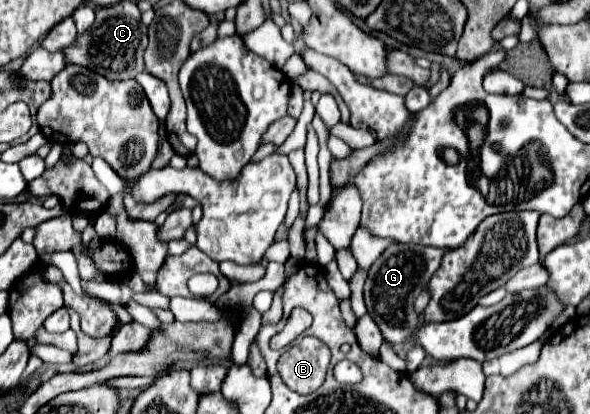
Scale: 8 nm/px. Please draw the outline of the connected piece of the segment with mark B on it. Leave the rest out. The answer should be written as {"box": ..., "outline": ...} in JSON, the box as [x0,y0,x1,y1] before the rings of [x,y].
{"box":[277,337,329,395],"outline":[[[303,337],[279,357],[277,371],[285,385],[301,395],[307,395],[321,387],[327,365],[329,349],[315,337]]]}

